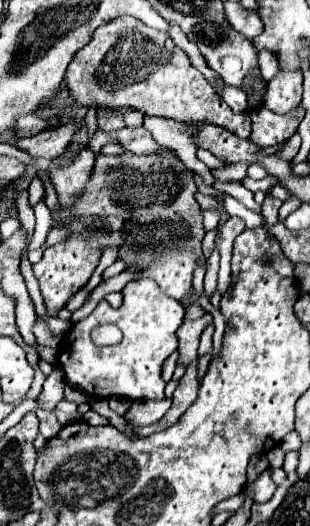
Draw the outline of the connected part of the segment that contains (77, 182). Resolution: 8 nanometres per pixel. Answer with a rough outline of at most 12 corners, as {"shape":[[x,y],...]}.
{"shape":[[81,146],[67,166],[51,160],[47,174],[63,208],[83,190],[95,154]]}

